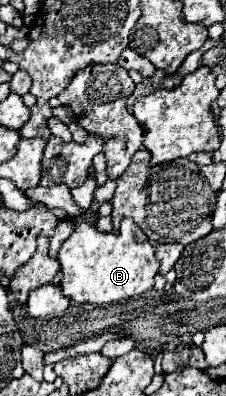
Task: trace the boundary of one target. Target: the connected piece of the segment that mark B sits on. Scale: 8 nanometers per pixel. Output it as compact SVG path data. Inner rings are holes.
M132 219L122 221L118 233L100 233L86 221L78 223L70 239L62 243L58 261L62 271L62 293L76 303L98 305L118 303L152 289L154 275L160 267L158 259L154 257L154 247Z

